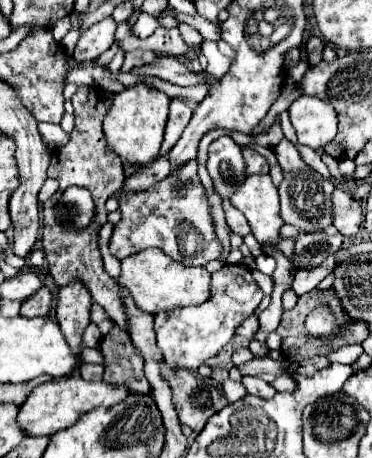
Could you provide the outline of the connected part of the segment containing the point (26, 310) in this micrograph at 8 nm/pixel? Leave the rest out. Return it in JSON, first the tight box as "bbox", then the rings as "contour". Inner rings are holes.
{"bbox":[20,287,50,317],"contour":[[[42,287],[38,293],[34,293],[30,299],[26,299],[20,307],[22,317],[48,317],[50,311],[50,291],[48,287]]]}

